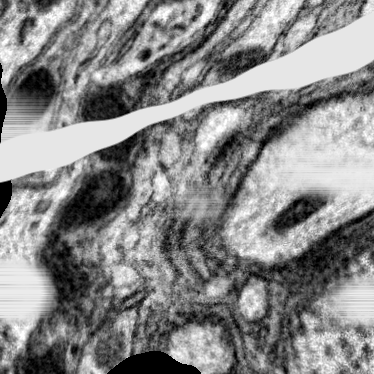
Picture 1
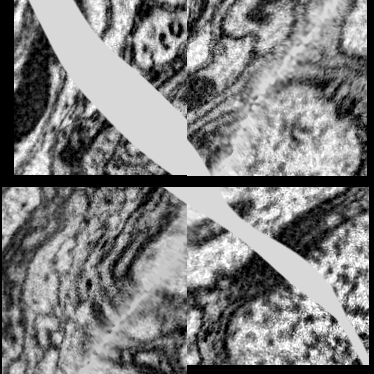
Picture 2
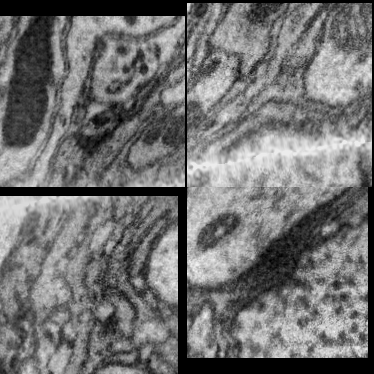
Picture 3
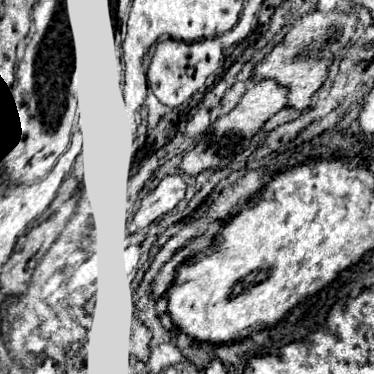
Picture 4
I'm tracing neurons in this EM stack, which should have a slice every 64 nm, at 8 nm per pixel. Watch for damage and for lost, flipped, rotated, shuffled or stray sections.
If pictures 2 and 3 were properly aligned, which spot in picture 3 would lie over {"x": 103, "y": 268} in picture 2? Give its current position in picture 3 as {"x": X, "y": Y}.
{"x": 120, "y": 258}

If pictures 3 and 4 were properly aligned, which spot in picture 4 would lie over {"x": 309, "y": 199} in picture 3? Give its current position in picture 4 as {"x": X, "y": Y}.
{"x": 344, "y": 250}

